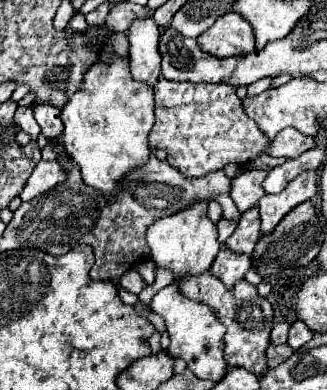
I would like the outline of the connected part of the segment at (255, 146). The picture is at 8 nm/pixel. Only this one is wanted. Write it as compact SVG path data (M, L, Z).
M160 78L154 86L154 98L156 98L156 122L150 130L150 148L158 150L164 148L168 152L166 162L172 164L178 172L182 172L186 178L202 178L208 172L222 170L226 164L246 164L250 160L256 160L264 154L270 140L260 134L260 128L252 118L244 114L242 102L236 96L236 88L228 84L194 84L194 82L172 82L166 78Z

